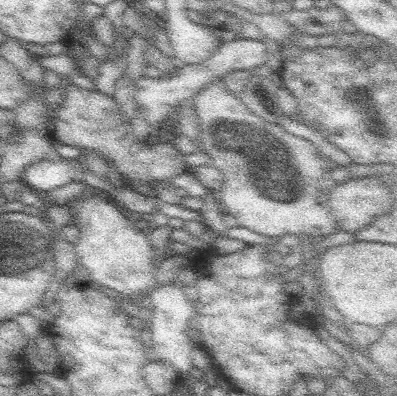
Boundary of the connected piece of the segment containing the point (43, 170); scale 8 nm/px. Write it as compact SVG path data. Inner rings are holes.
M41 159L30 164L22 175L25 185L37 189L45 196L74 179L82 180L82 172L66 160Z

